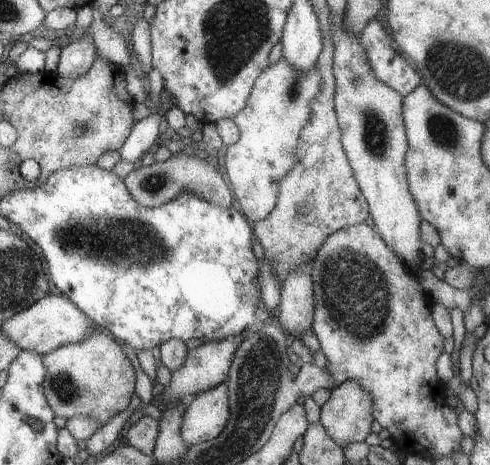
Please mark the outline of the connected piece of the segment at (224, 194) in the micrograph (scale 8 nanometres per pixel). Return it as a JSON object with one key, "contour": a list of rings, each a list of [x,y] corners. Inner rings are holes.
{"contour":[[[173,153],[163,162],[154,162],[147,166],[137,164],[121,183],[125,186],[131,199],[136,200],[142,207],[156,207],[173,200],[179,193],[194,194],[201,200],[216,207],[227,208],[233,197],[227,185],[225,175],[220,175],[215,163],[208,158],[201,159],[196,155]]]}

